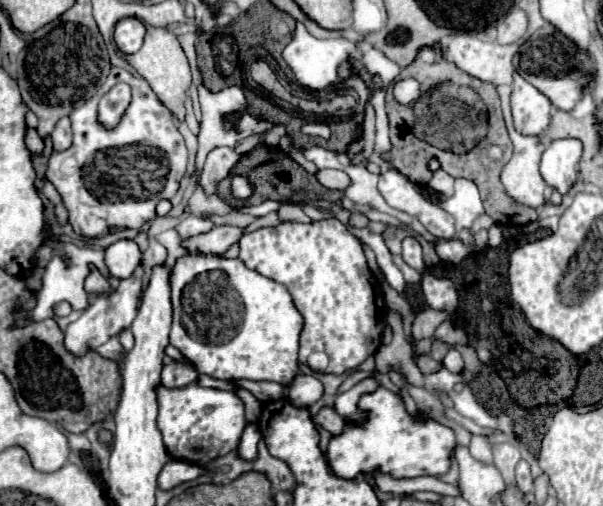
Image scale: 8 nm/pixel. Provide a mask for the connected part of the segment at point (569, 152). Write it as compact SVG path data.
M574 138L554 140L542 154L540 174L544 182L556 188L562 196L568 194L568 190L578 180L580 154L582 154L582 146Z

